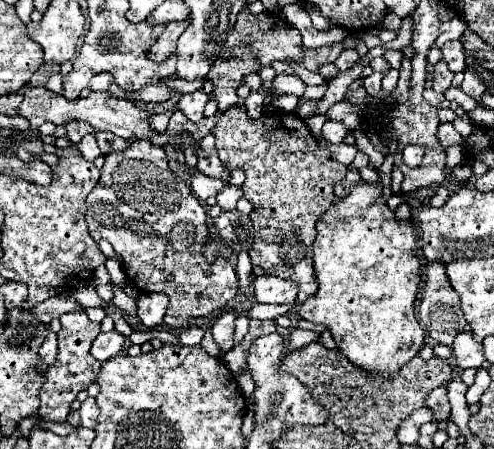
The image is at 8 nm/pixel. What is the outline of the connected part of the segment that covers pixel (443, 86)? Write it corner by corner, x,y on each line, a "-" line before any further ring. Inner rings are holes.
438,62
438,64
434,64
434,72
432,72
432,88
436,90
436,92
446,92
448,88
450,88
450,82
452,82
452,78
454,78
454,72
450,72
448,70
448,66
446,66
446,62

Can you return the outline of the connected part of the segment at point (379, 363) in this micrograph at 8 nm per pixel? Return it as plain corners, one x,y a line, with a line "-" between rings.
382,182
352,184
350,194
332,204
316,224
314,270
320,290
300,306
300,316
324,324
332,332
338,350
364,370
394,374
410,362
424,346
424,330
420,328
414,312
414,300
420,286
420,258
418,258
418,232
412,220
398,220
382,198

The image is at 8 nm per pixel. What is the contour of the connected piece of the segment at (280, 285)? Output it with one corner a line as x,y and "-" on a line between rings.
264,274
254,280
254,298
256,302
264,304
284,304
284,302
294,302
298,294
296,282

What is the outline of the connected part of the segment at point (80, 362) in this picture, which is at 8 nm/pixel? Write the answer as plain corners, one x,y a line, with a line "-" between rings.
84,310
62,314
60,324
62,328
58,332
58,356
44,374
44,384
40,390
40,408
38,408
40,418
52,420
52,422
66,422
70,404
76,400
76,394
80,390
86,390
96,380
98,370
102,366
90,354
90,346
94,338
100,334
100,324
92,322

